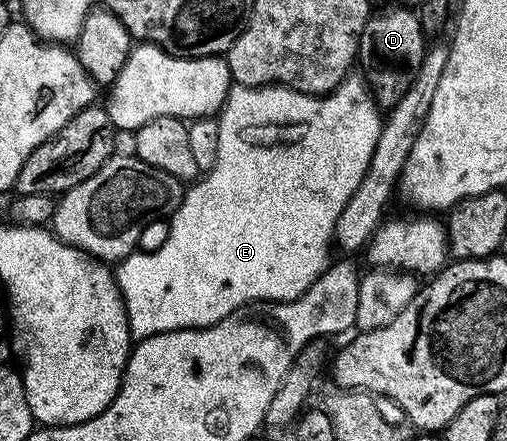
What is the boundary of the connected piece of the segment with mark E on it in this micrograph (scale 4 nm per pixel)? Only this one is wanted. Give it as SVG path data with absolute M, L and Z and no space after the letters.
M356 78L344 79L329 95L307 95L283 85L270 87L233 85L230 87L224 105L218 112L218 157L212 168L185 190L182 205L170 216L166 245L162 245L162 249L157 251L137 249L120 260L115 268L116 283L120 286L120 292L124 298L128 324L137 340L167 331L183 331L185 327L212 327L230 313L237 311L239 307L246 307L249 303L261 301L290 303L302 293L306 293L306 289L310 289L313 281L330 264L328 246L333 246L336 222L338 217L342 217L342 211L346 209L346 203L350 201L350 197L354 197L354 191L358 189L370 165L370 157L374 157L374 149L378 145L380 136L381 108L367 82L363 78Z

